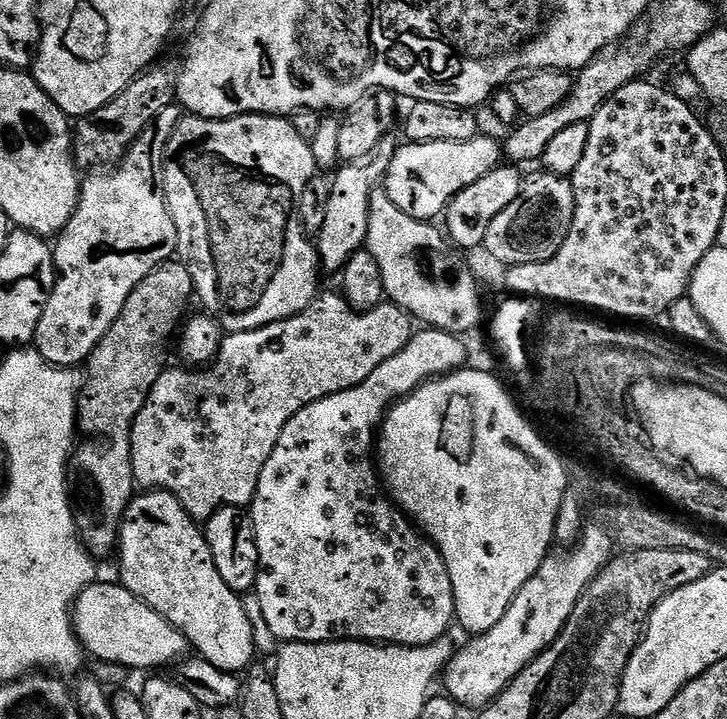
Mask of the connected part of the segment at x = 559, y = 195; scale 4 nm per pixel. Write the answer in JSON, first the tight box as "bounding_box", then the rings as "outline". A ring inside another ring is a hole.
{"bounding_box":[483,174,574,266],"outline":[[[543,174],[525,183],[520,196],[486,230],[483,251],[488,251],[503,266],[513,264],[545,264],[566,242],[574,218],[574,194],[571,183],[565,177]]]}

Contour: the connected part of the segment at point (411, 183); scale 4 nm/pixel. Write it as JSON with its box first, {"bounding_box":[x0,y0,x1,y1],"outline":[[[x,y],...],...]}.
{"bounding_box":[382,134,502,222],"outline":[[[477,134],[466,142],[442,142],[431,140],[421,144],[404,142],[399,145],[382,181],[382,191],[410,218],[429,222],[435,216],[443,217],[450,203],[466,186],[474,186],[478,178],[486,178],[490,170],[501,167],[502,144],[499,139],[491,140],[484,134]]]}

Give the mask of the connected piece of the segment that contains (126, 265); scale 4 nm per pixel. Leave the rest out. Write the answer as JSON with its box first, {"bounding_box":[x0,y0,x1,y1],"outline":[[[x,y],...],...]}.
{"bounding_box":[34,106,182,368],"outline":[[[173,106],[162,110],[162,114],[158,114],[155,124],[143,132],[140,137],[130,146],[130,150],[120,163],[115,165],[111,170],[96,170],[91,173],[92,176],[83,181],[80,190],[80,201],[74,210],[74,214],[70,218],[70,222],[60,232],[59,236],[54,240],[54,255],[56,257],[56,285],[50,294],[50,302],[46,302],[46,310],[42,310],[42,322],[38,322],[38,330],[36,331],[36,339],[34,347],[36,351],[42,354],[42,358],[46,358],[48,364],[54,364],[57,368],[70,368],[80,366],[87,361],[92,355],[92,351],[102,342],[102,338],[106,334],[106,330],[110,330],[110,326],[114,326],[114,322],[118,318],[118,314],[122,314],[122,306],[126,306],[126,298],[130,298],[130,294],[138,287],[147,276],[165,264],[167,260],[176,256],[176,231],[174,230],[174,222],[170,218],[170,210],[168,203],[164,197],[164,151],[170,142],[170,138],[174,134],[174,130],[178,126],[178,122],[182,119],[182,112],[179,107]]]}

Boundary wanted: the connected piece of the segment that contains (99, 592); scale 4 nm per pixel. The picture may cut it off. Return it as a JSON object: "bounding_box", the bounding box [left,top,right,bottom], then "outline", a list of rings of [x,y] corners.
{"bounding_box":[72,582,189,669],"outline":[[[93,582],[80,591],[72,609],[72,626],[81,648],[89,657],[97,656],[104,664],[118,664],[121,669],[164,668],[189,655],[188,639],[162,614],[150,610],[119,582]]]}

